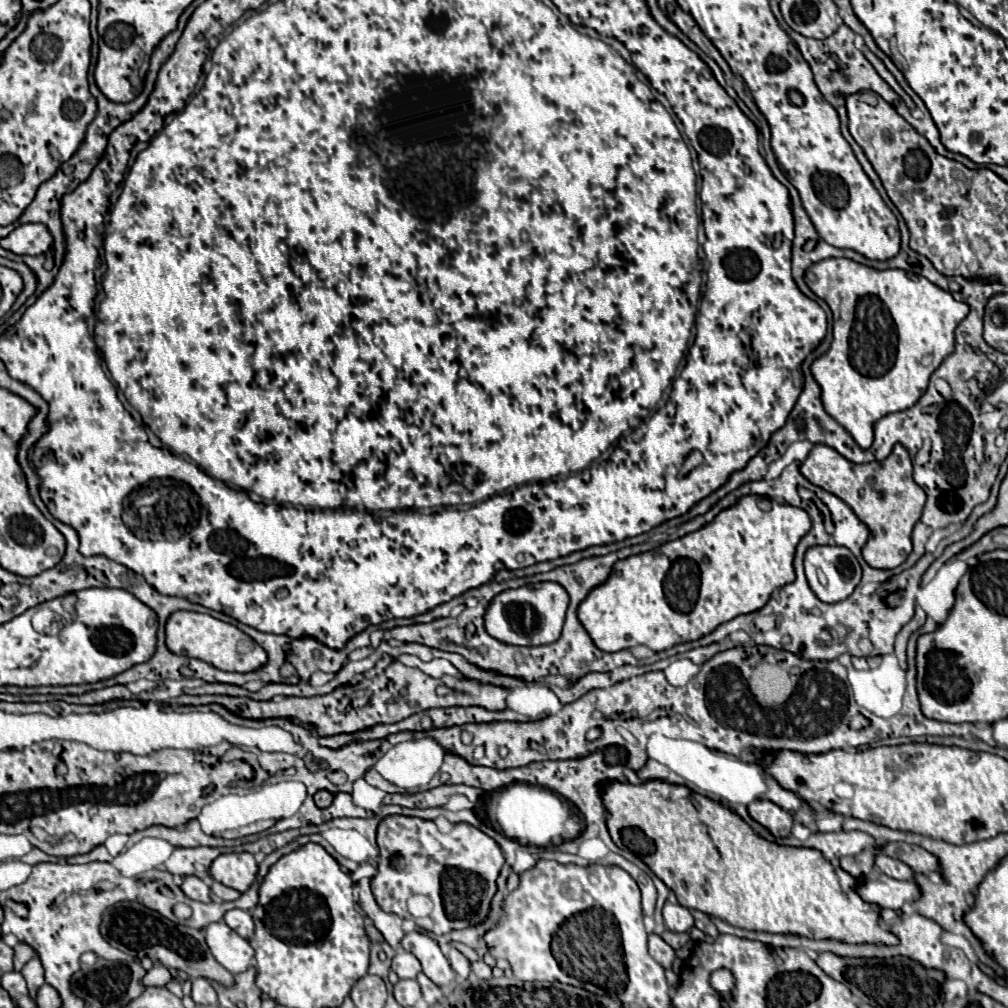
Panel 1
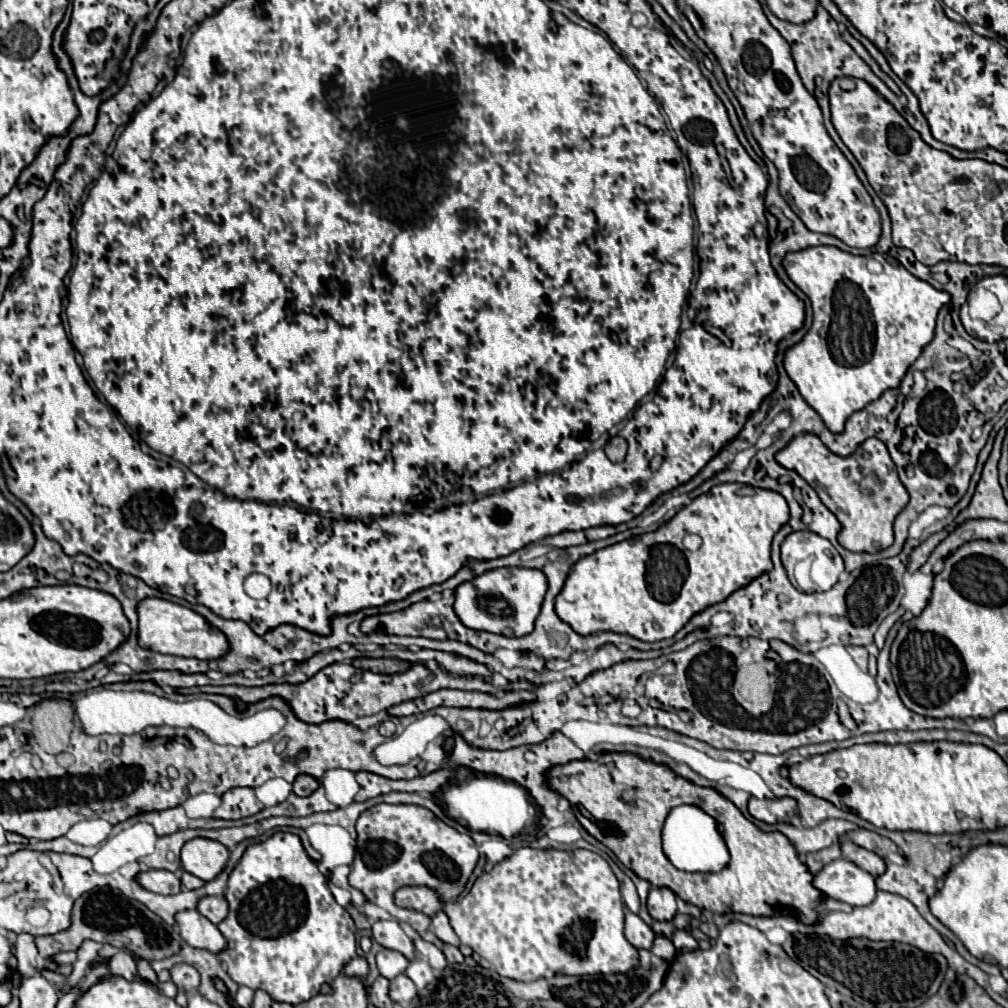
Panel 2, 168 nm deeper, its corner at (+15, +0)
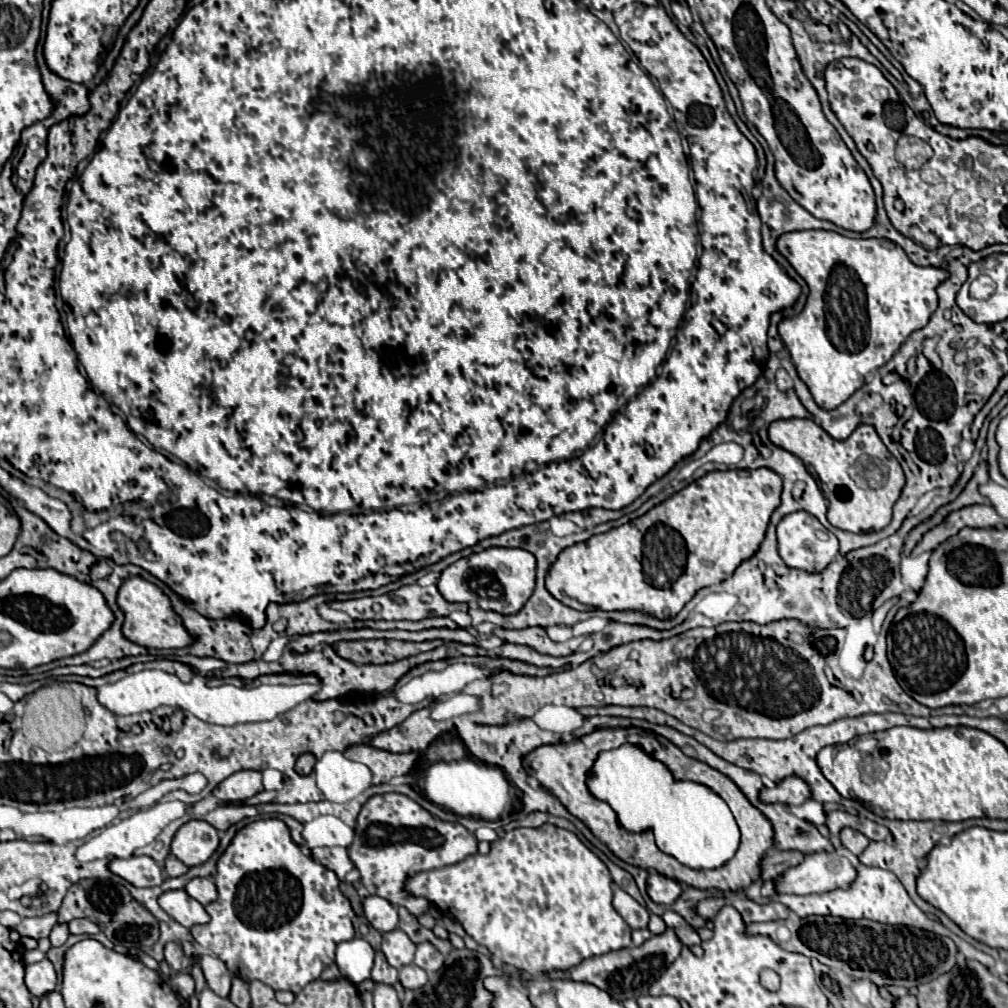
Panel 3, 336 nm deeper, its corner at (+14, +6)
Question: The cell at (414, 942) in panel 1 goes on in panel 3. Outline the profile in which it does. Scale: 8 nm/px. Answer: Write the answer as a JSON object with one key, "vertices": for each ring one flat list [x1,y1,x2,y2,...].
{"vertices":[[366,896,362,898,362,908,364,908,364,916,376,930,390,932,398,926,398,912,388,900,380,896]]}

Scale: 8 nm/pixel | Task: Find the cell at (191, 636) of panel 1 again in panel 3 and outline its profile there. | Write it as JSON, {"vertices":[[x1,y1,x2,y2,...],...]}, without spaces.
{"vertices":[[140,576,124,578,124,582,118,590,116,602,118,602,120,610,124,612,122,634,130,642,144,646,144,648,184,648,190,644,190,634,186,634,182,620,174,614,170,600,152,582,146,582]]}

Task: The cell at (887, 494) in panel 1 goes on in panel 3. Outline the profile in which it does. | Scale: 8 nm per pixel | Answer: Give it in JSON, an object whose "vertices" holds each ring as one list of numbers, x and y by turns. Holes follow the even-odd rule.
{"vertices":[[790,418,790,420,772,422,768,426,768,436,776,446,796,454,804,462,806,470,814,476,824,498,828,500,826,516,832,526,836,526,840,530,848,530,848,532,858,532,858,534,870,532,870,530,882,530,884,526,888,526,888,522,892,518,892,506,900,498,900,492,904,488,904,472,902,472,898,460,888,452,888,448,876,434,874,426,860,424,854,430,854,434,850,434,846,440,834,440,814,420],[884,448,886,448,886,454,884,454],[860,454,872,454,872,456,880,458,882,462,886,462,886,466,888,466,886,486,876,488,876,490,870,490,870,488,862,490,854,484,854,480,848,476,848,468,852,466,852,462,856,462,856,458]]}

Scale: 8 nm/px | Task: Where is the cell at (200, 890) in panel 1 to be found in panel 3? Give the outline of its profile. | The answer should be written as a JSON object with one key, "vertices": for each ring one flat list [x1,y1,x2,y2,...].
{"vertices":[[130,856,126,860,114,858,108,862,108,868,112,874,124,878,136,888,146,888,146,886,158,886,164,880,162,868,148,856]]}

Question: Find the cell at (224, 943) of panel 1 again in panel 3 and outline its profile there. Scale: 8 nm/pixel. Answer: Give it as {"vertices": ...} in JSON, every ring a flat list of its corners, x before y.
{"vertices":[[168,890,158,896,158,904,184,928,192,928,194,924,208,922,210,916,206,914,204,906,190,898,186,890]]}

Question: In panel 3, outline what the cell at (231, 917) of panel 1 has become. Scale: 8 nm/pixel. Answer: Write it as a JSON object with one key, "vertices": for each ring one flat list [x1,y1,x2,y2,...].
{"vertices":[[192,878,184,888,192,898,196,898,200,904,208,904,214,898,218,898,216,886,212,878]]}

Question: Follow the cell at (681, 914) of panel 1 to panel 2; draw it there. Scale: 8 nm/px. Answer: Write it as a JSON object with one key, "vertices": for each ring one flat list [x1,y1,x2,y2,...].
{"vertices":[[651,888,647,908,653,920,669,922,677,914,677,896,669,888]]}

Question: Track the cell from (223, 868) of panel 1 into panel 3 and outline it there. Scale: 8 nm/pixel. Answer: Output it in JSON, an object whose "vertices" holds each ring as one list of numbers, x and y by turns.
{"vertices":[[190,820,174,834,170,852,186,866,198,866,212,856,218,842,216,828,204,820]]}

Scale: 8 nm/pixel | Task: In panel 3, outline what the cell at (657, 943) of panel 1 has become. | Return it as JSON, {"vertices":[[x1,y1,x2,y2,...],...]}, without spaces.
{"vertices":[[614,886,612,906,626,920,626,924,630,928,646,928,648,926,648,910,618,886]]}

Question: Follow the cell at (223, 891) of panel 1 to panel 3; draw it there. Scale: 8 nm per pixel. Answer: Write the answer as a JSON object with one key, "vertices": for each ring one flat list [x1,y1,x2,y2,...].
{"vertices":[[172,854,164,860,164,868,162,868,162,872,164,872,164,876,180,876,180,874,184,874,188,868,178,860,178,858,174,858]]}

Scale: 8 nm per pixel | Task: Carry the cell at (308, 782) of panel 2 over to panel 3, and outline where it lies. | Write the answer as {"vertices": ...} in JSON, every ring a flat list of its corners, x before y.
{"vertices":[[310,752,300,754,298,760,296,760,296,772,298,772,298,774,310,774,312,768,314,768,314,762,316,762,314,754,310,754]]}

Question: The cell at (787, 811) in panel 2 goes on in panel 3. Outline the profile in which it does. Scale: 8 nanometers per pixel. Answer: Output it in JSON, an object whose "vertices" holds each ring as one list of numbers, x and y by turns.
{"vertices":[[788,776,776,784,776,788,762,790,764,802,780,802,780,804,804,804,810,798,810,786,800,776]]}

